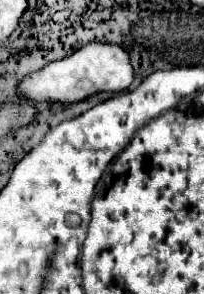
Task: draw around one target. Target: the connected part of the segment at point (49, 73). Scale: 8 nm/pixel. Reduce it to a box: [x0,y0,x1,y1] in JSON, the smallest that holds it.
[19,41,133,103]

